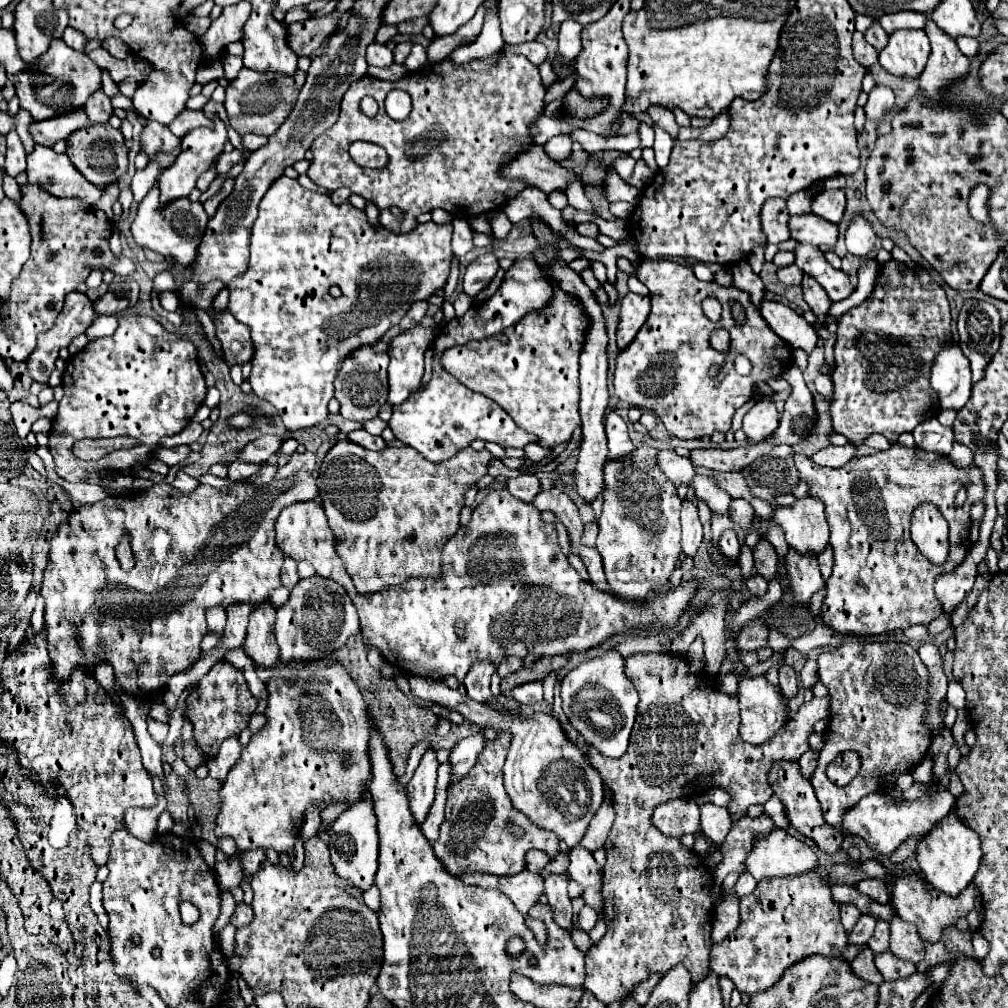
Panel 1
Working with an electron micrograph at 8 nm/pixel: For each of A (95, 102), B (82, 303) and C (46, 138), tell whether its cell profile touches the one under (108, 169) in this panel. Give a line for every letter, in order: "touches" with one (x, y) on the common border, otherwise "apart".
A: touches (99, 122)
B: apart
C: touches (76, 130)

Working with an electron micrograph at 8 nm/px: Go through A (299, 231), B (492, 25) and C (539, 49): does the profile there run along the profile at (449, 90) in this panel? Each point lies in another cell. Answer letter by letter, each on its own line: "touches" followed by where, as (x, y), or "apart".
A: touches (398, 233)
B: touches (474, 60)
C: touches (526, 57)

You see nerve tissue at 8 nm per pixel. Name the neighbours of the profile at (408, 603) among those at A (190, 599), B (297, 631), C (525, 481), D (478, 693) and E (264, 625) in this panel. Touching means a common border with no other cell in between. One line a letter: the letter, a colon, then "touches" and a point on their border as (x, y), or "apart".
A: touches (278, 517)
B: touches (348, 596)
C: touches (516, 497)
D: touches (473, 662)
E: apart

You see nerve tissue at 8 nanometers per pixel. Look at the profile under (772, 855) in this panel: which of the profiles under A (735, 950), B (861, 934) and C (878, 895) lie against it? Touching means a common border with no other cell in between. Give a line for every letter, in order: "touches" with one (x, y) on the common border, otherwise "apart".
A: touches (787, 875)
B: apart
C: apart

